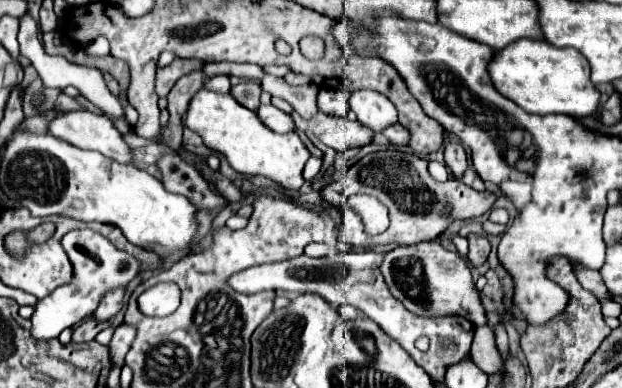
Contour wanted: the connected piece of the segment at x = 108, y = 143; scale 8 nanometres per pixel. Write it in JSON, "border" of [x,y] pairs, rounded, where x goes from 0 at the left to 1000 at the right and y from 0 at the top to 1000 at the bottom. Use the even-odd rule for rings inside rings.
{"border":[[[133,281],[95,291],[95,302],[82,312],[79,343],[127,384],[159,389],[188,420],[214,420],[214,384],[201,369],[185,322],[166,296]]]}

